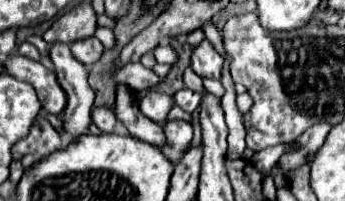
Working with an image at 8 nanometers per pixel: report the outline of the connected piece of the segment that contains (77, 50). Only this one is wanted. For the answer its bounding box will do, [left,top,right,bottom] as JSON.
[71,37,103,65]

